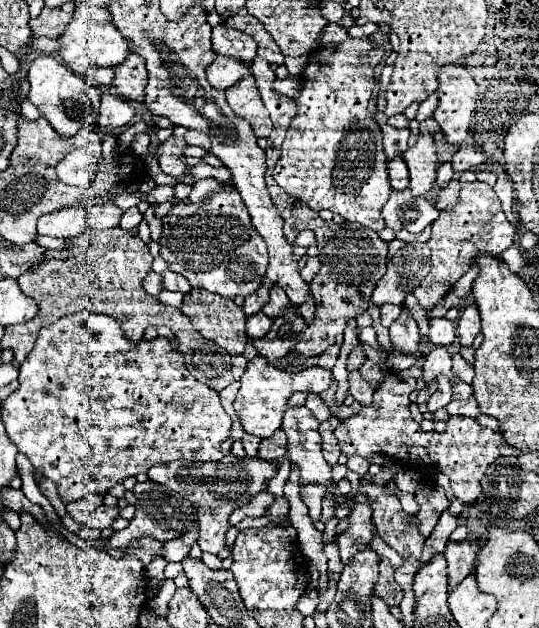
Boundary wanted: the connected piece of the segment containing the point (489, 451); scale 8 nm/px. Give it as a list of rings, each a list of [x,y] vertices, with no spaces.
[[[390,373],[384,377],[384,381],[378,385],[374,391],[374,403],[370,407],[362,407],[358,415],[352,415],[344,423],[338,425],[336,429],[336,439],[340,445],[342,455],[360,455],[360,457],[370,457],[370,455],[386,455],[392,461],[400,463],[402,469],[414,469],[422,471],[424,467],[434,467],[442,469],[442,473],[448,475],[452,491],[456,499],[462,503],[474,503],[480,493],[482,485],[480,479],[484,477],[488,465],[500,457],[500,445],[502,445],[502,435],[498,431],[482,427],[476,419],[472,417],[460,417],[452,415],[448,419],[448,431],[446,433],[424,433],[420,429],[420,423],[416,423],[410,417],[410,401],[408,395],[416,387],[416,379],[400,379],[398,375]]]

